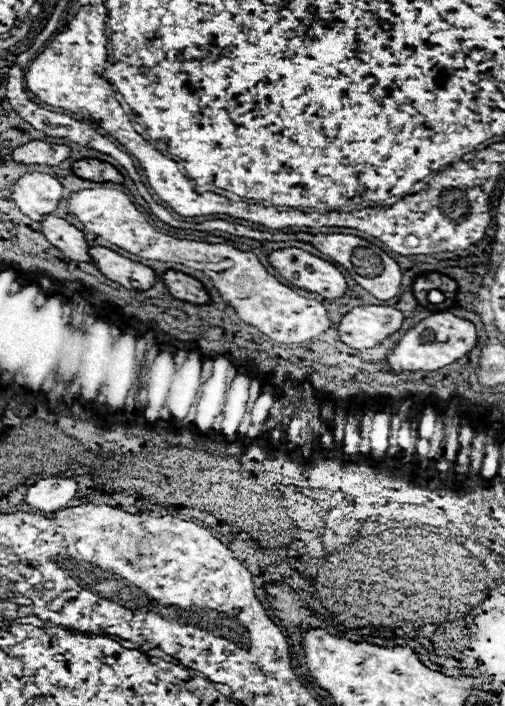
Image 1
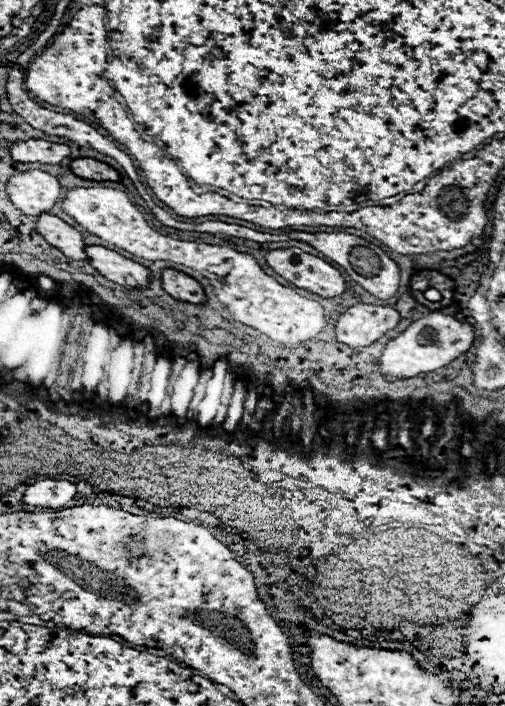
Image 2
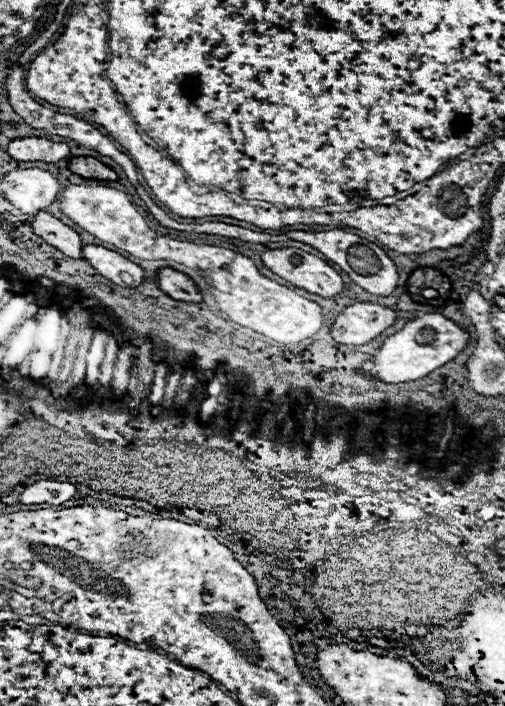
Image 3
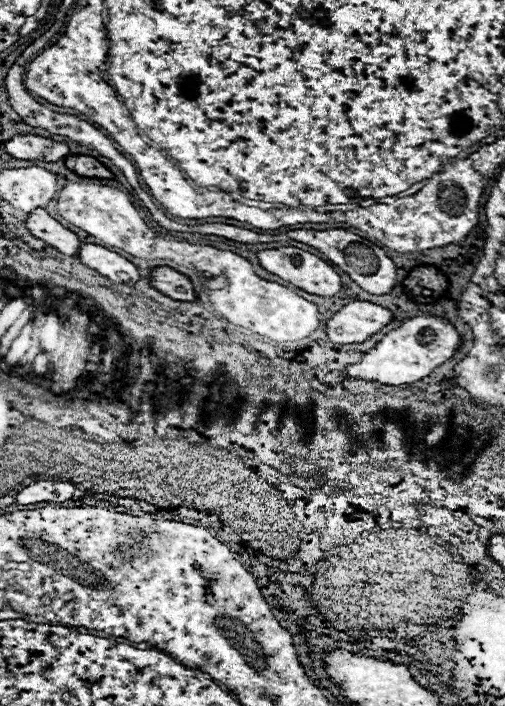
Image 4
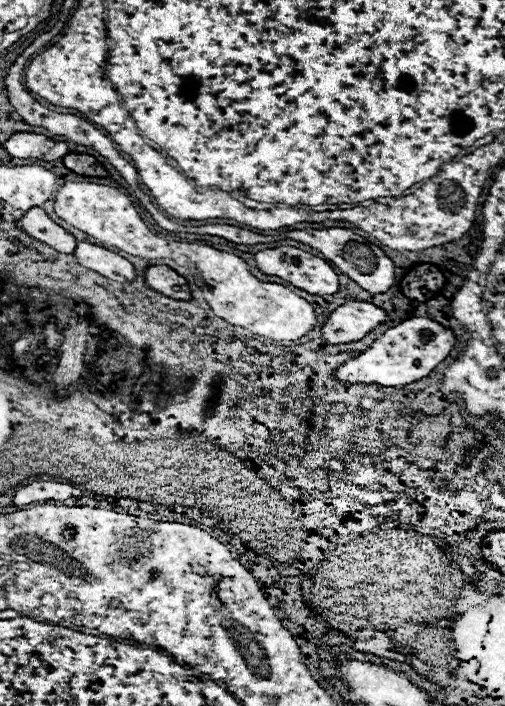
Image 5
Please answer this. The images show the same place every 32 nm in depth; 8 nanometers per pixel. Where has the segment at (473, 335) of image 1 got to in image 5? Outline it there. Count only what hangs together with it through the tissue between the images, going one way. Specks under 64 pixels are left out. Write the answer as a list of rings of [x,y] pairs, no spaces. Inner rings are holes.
[[[416,316],[404,320],[396,328],[390,328],[382,338],[378,338],[366,352],[356,360],[346,362],[336,370],[336,378],[342,382],[364,382],[380,386],[406,386],[416,380],[426,378],[440,362],[444,362],[456,346],[456,334],[428,316]]]

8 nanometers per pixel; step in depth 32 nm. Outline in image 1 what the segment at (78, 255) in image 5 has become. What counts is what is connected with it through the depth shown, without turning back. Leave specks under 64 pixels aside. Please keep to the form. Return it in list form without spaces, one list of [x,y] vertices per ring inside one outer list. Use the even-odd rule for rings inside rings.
[[[94,246],[90,248],[90,256],[94,258],[94,266],[110,280],[122,284],[128,290],[150,290],[156,282],[158,282],[158,274],[140,264],[140,262],[132,262],[124,256],[120,256],[114,250],[108,250],[104,246]]]

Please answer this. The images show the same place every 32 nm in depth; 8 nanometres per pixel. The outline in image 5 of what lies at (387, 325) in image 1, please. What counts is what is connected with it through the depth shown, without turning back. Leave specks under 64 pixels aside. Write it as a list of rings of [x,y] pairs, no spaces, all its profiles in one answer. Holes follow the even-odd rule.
[[[352,300],[338,306],[322,326],[324,340],[330,344],[346,344],[362,340],[368,332],[388,320],[388,312],[370,304]]]

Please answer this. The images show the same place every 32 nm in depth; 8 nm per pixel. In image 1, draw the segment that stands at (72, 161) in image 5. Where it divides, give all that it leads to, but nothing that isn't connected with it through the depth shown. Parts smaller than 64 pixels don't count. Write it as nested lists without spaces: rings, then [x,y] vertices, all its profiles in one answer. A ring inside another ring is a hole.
[[[84,158],[84,160],[76,160],[72,164],[72,170],[78,178],[84,180],[94,180],[94,182],[116,182],[122,184],[124,176],[108,162],[100,162],[100,160],[92,160],[92,158]]]

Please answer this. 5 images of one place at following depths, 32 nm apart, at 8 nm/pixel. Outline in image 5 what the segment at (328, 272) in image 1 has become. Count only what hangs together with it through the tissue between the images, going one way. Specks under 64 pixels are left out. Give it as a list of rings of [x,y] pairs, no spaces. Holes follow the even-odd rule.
[[[280,246],[280,248],[272,248],[272,250],[262,250],[256,252],[256,264],[264,274],[270,276],[278,276],[284,278],[286,282],[290,282],[292,286],[306,290],[308,294],[316,294],[316,296],[332,296],[338,292],[340,282],[338,282],[338,274],[334,272],[334,268],[330,264],[326,264],[322,258],[312,256],[300,248],[292,248],[292,246]]]

